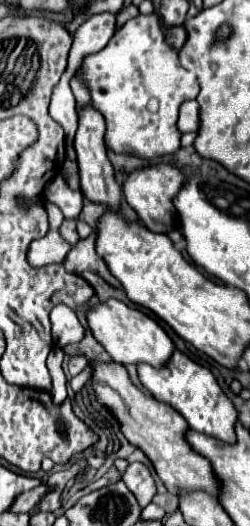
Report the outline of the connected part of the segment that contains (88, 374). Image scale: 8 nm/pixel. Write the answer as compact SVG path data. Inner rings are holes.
M88 364L88 366L86 366L86 368L76 376L76 378L72 378L72 382L70 382L72 388L74 388L72 392L78 392L78 390L80 390L80 388L90 380L90 378L92 378L92 364Z

